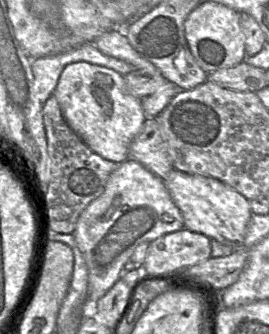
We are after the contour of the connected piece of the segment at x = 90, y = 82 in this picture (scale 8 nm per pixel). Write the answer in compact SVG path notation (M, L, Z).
M84 61L68 64L60 75L54 95L67 124L91 150L115 163L122 163L130 158L131 143L147 118L142 108L142 99L126 91L123 75L113 69Z

